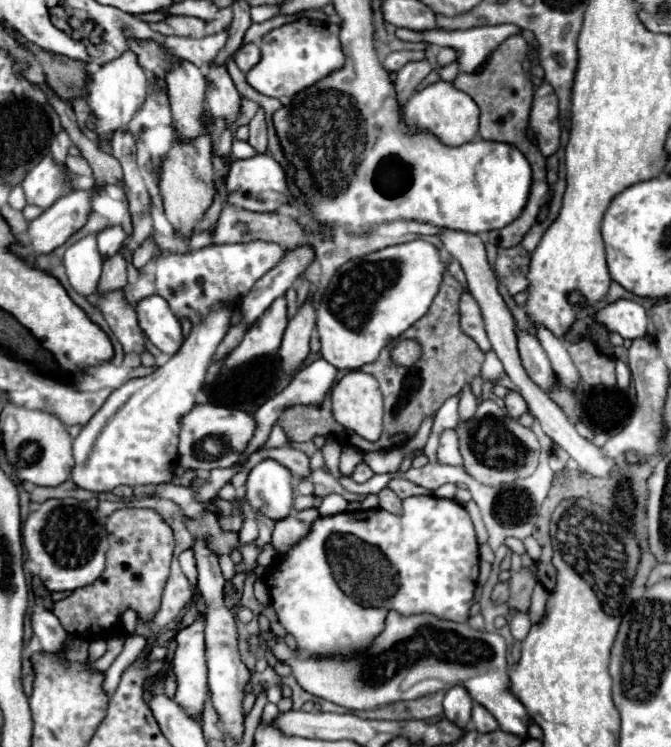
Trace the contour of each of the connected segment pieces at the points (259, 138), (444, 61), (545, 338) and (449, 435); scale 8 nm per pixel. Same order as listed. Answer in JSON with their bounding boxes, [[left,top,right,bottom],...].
[[249,110,267,154],[437,48,457,68],[535,326,581,390],[437,430,461,466]]

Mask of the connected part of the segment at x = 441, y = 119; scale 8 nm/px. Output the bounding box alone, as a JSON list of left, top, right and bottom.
[403,82,479,146]

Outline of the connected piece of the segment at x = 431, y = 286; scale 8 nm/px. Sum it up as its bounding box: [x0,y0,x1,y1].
[315,240,447,370]

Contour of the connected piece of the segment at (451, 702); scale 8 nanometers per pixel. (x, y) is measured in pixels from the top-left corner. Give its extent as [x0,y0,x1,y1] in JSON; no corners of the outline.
[443,686,473,728]

